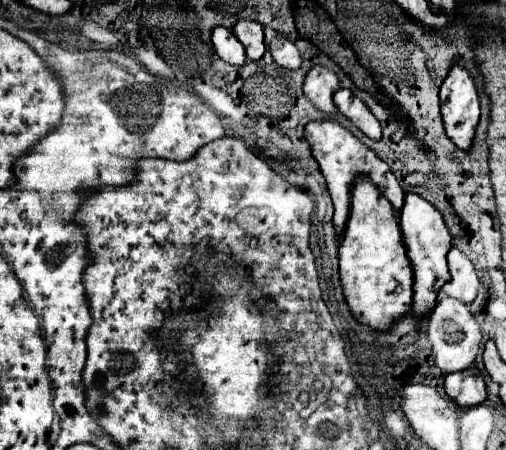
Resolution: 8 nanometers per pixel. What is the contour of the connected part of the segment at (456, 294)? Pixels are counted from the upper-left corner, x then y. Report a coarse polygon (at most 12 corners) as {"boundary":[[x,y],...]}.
{"boundary":[[451,248],[451,280],[443,292],[471,304],[477,296],[479,278],[471,260]]}

